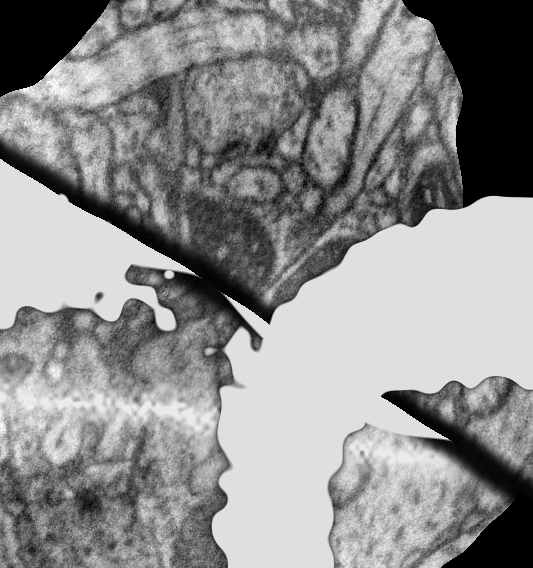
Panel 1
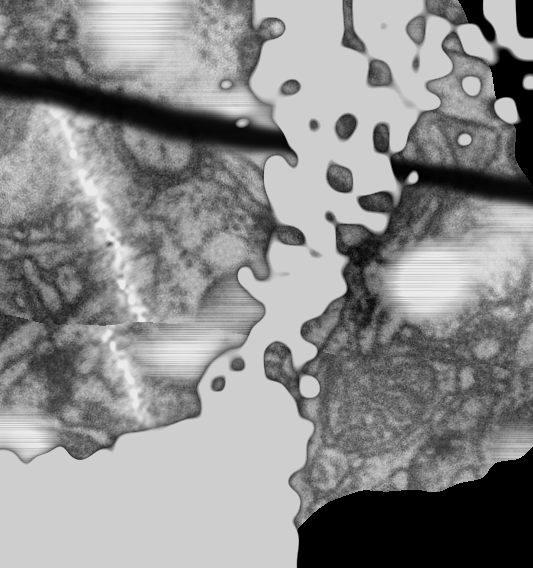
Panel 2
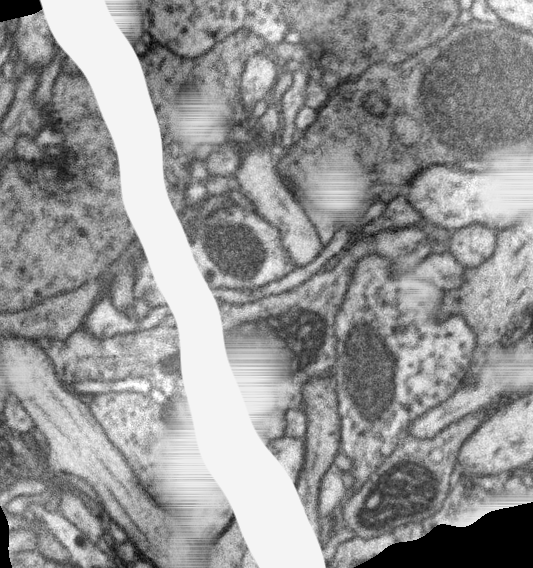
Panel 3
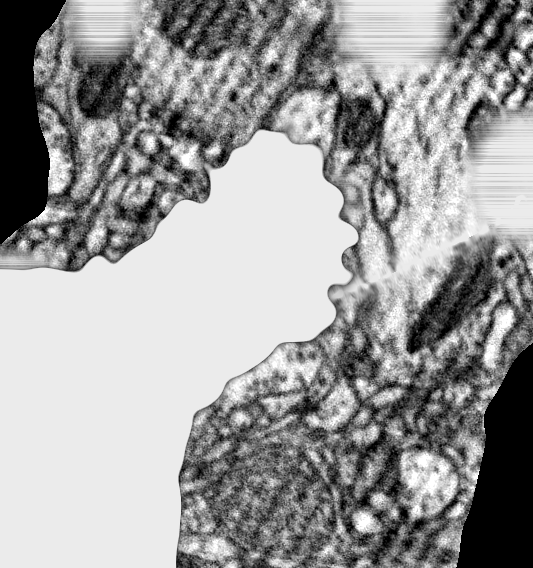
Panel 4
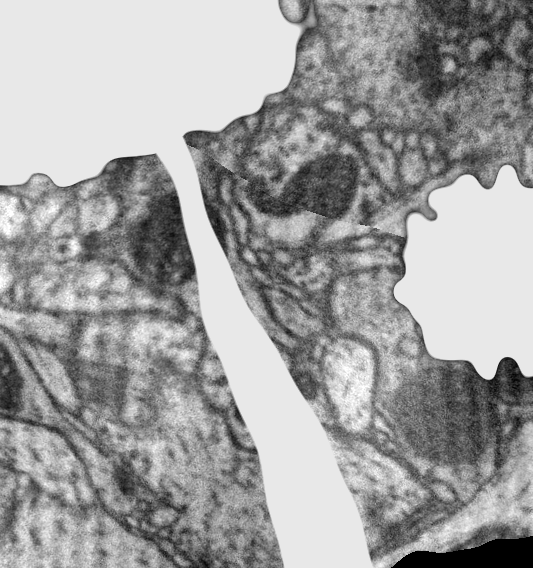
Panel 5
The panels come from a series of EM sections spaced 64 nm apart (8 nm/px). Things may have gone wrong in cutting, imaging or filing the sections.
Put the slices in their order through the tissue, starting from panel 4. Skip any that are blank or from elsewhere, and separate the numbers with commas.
4, 2, 5, 3, 1

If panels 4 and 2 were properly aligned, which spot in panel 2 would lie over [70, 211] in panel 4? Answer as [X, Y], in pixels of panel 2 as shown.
[5, 351]

